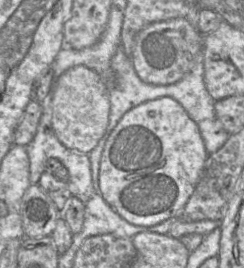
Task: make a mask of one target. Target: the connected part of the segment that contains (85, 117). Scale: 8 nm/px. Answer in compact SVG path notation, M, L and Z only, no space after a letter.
M74 66L58 77L52 100L52 129L62 145L89 154L104 135L109 114L108 87L97 72L85 66Z

